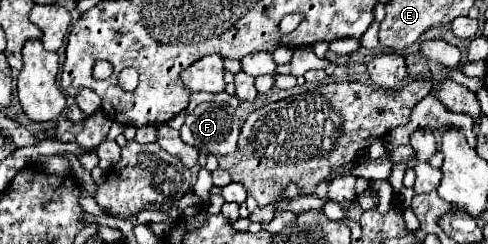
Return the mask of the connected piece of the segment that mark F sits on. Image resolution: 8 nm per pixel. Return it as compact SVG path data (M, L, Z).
M203 102L187 114L181 126L181 140L201 152L215 156L235 152L239 118L227 102Z

